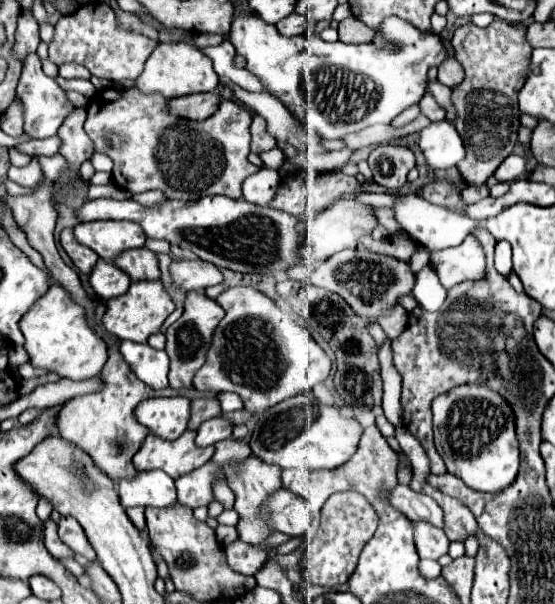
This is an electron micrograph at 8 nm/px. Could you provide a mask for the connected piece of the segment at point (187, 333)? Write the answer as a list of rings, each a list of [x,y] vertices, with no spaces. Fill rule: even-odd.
[[[195,290],[187,292],[181,318],[175,324],[171,324],[165,334],[167,336],[165,352],[171,358],[171,370],[169,370],[169,386],[171,388],[177,390],[177,388],[191,386],[195,372],[205,364],[205,354],[211,344],[211,334],[223,316],[225,316],[225,312],[215,300],[207,298],[203,292],[195,292]]]

